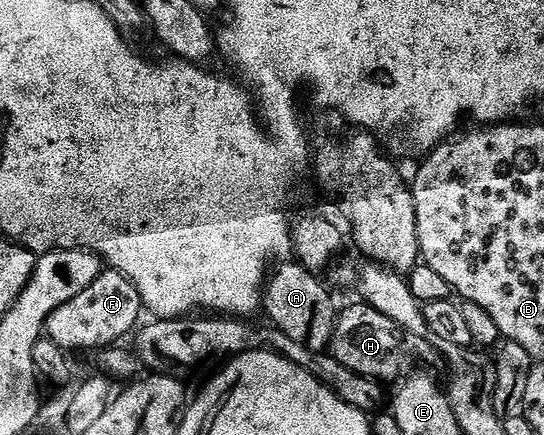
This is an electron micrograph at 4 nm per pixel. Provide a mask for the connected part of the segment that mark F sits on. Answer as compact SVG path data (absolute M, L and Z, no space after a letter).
M104 270L93 282L93 286L81 290L77 298L65 302L65 306L57 306L57 310L47 316L45 336L67 354L91 354L100 348L110 348L126 341L123 339L127 335L128 339L136 331L140 323L139 315L144 315L144 312L141 294L137 294L133 282L129 282L129 278L117 271Z

